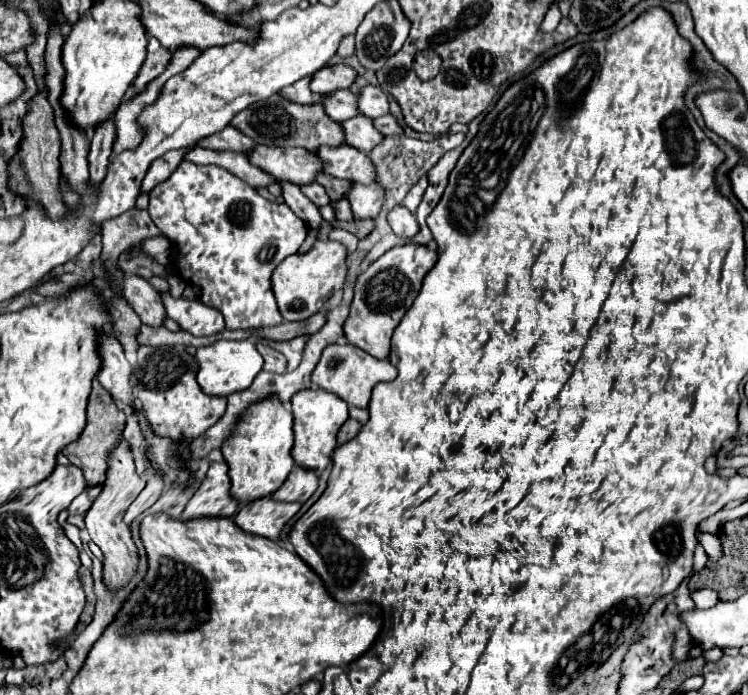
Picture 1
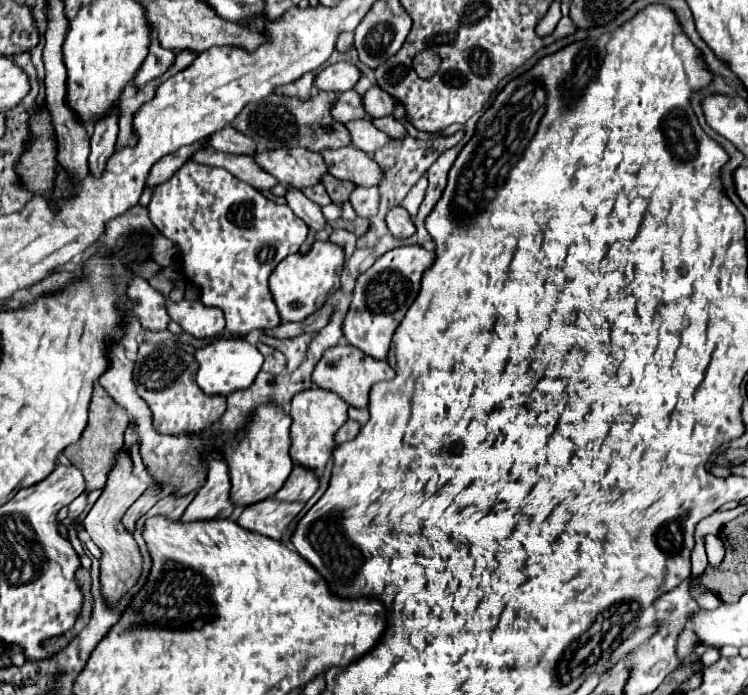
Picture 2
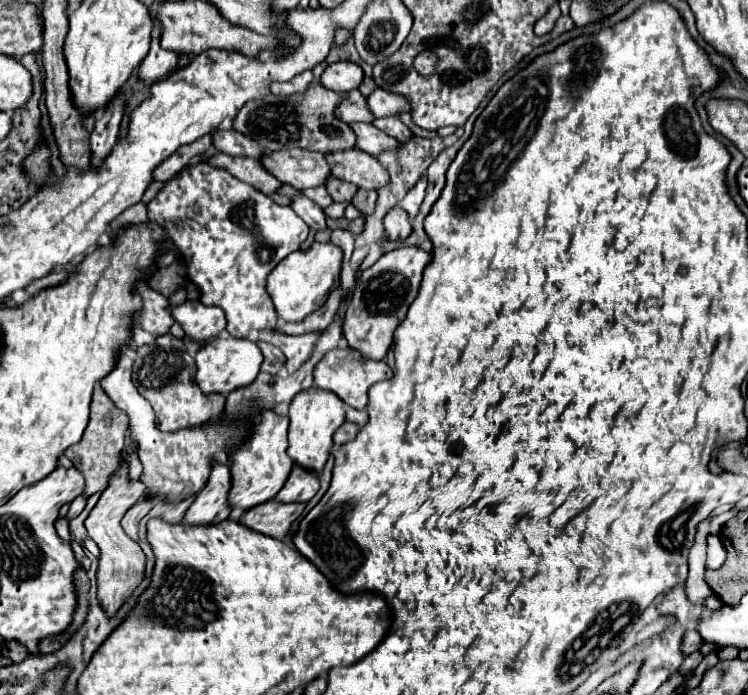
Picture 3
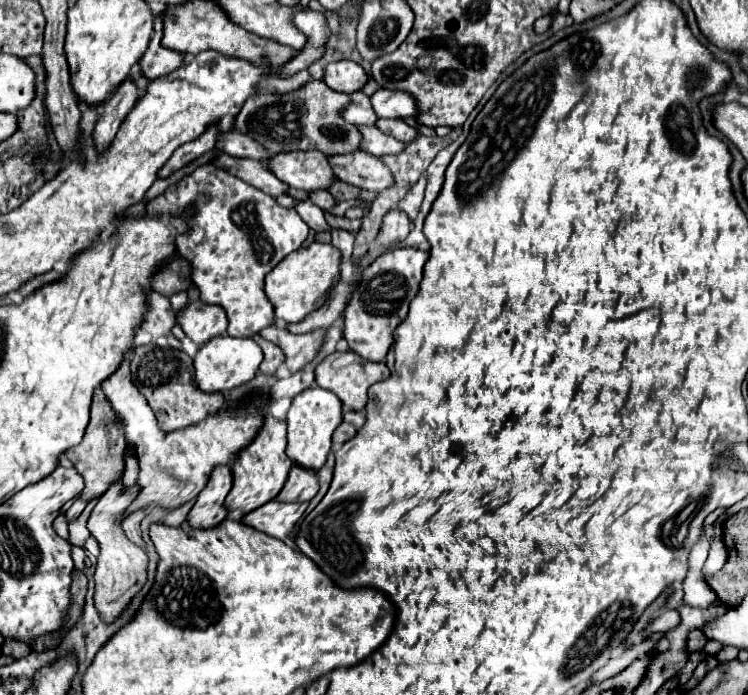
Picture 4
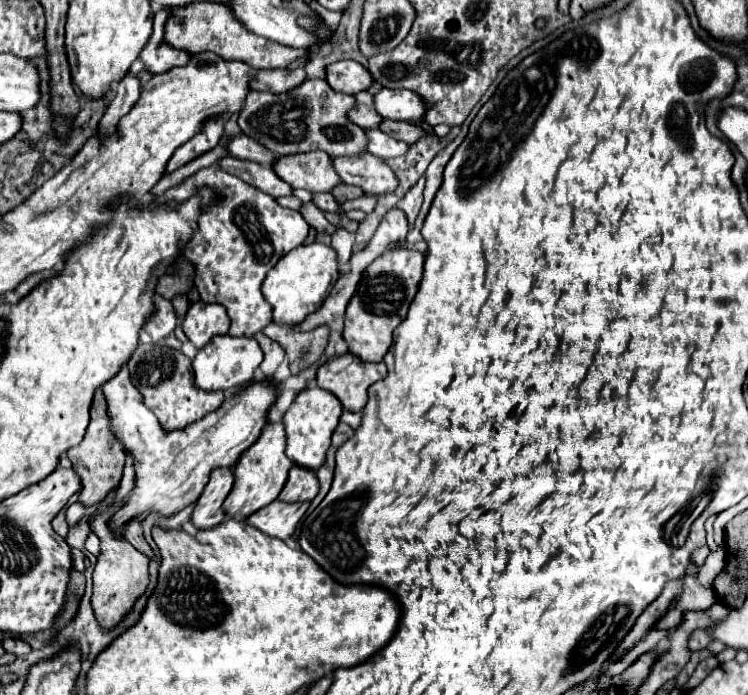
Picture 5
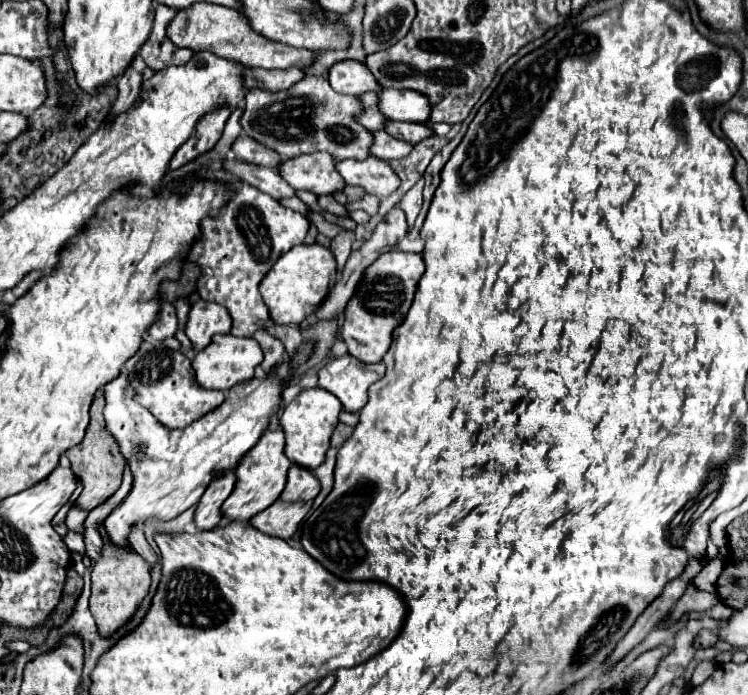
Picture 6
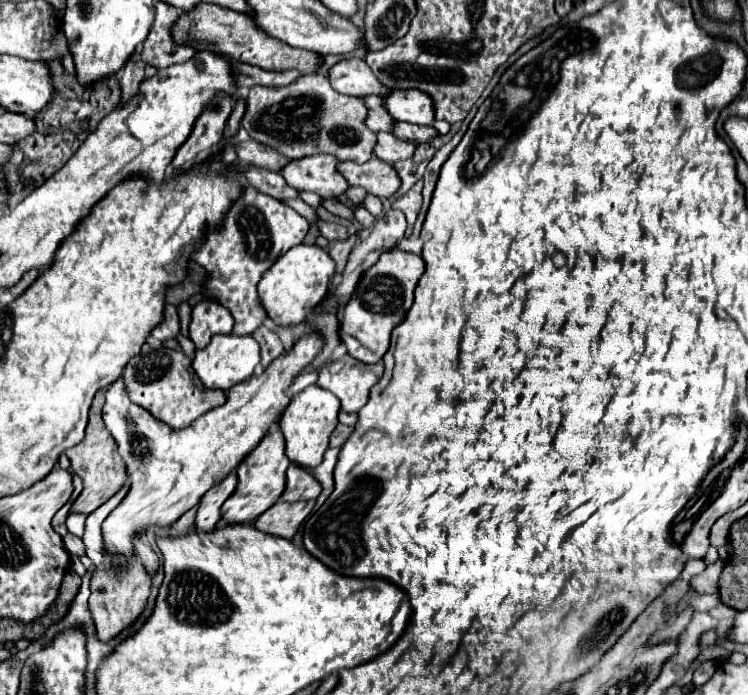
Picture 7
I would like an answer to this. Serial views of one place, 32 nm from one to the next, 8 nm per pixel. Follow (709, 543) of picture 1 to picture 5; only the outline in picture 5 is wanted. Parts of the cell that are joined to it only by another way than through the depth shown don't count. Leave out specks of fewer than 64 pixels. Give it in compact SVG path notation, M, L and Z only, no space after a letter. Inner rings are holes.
M716 546L716 550L712 550L704 562L704 566L700 568L700 582L706 586L706 588L712 588L712 580L716 574L722 572L726 564L726 550L724 546Z

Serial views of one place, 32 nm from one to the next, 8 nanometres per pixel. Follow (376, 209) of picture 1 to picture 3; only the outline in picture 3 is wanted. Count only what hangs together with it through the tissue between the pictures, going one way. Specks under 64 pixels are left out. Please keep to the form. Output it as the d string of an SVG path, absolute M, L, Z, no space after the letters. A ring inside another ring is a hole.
M358 188L356 196L352 198L352 204L354 204L354 208L358 208L358 212L360 212L362 216L370 216L370 214L374 212L376 198L378 198L378 192L376 192L376 190Z

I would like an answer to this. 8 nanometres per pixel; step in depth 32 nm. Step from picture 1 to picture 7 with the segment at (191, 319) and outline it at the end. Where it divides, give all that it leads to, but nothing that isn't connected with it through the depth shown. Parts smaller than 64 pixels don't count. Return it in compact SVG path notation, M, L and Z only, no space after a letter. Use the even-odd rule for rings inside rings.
M198 302L192 308L192 320L188 328L190 340L202 350L214 334L230 334L234 326L234 318L230 312L218 302Z

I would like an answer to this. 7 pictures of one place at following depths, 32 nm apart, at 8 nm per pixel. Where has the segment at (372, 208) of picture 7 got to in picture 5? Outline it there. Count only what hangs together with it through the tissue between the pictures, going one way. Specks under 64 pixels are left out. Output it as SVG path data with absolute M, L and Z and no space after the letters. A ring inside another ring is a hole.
M362 196L362 198L347 200L340 205L340 214L354 209L360 209L366 214L369 214L372 212L372 208L374 208L374 202L376 202L376 198L374 198L374 196L366 196L366 198Z

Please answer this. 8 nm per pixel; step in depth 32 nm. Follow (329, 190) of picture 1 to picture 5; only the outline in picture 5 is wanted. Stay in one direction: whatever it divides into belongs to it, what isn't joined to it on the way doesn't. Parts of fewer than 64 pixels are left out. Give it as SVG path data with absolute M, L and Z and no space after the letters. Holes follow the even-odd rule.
M338 184L334 190L332 190L332 194L334 194L334 198L338 200L338 202L344 202L344 200L352 200L352 198L360 198L364 192L362 192L362 188L358 188L358 186L348 186L348 184Z

